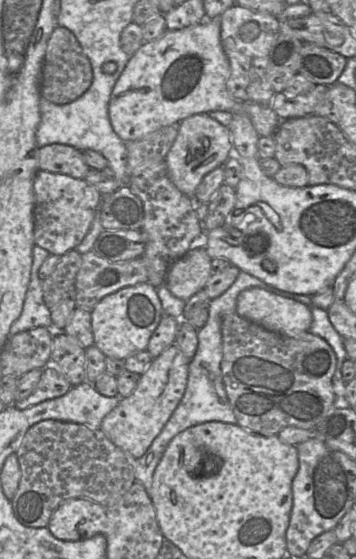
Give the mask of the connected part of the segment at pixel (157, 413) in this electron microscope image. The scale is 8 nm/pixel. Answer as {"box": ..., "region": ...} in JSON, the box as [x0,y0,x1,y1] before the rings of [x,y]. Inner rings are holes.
{"box":[100,344,190,459],"region":[[[172,344],[159,356],[153,358],[140,375],[133,392],[127,397],[121,398],[118,405],[103,418],[100,429],[105,436],[135,459],[145,454],[185,393],[189,362],[190,360],[176,344]]]}

